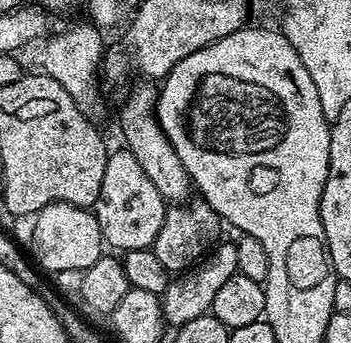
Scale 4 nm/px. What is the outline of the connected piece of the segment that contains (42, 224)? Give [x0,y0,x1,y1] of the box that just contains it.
[29,202,104,274]

